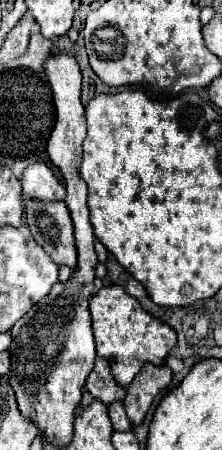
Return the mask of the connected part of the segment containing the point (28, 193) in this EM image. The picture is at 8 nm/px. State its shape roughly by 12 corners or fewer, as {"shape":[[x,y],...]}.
{"shape":[[33,163],[23,177],[23,203],[63,201],[65,187],[47,163]]}

